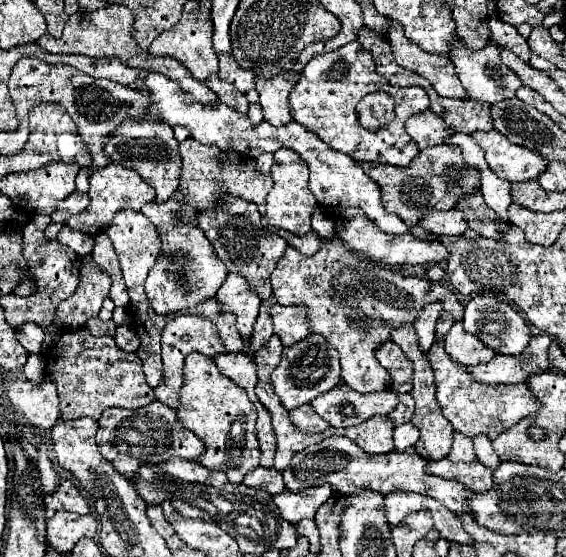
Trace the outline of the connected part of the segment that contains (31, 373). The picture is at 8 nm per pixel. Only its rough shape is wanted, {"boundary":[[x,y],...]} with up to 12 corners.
{"boundary":[[29,355],[23,375],[33,385],[43,383],[43,355]]}

